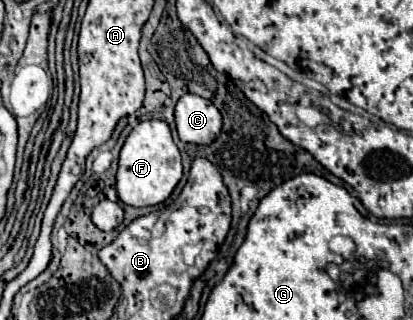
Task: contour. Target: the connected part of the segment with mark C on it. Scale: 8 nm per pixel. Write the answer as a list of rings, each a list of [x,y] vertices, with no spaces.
[[[185,94],[175,108],[175,122],[181,142],[211,144],[221,134],[223,118],[211,100],[197,94]]]

